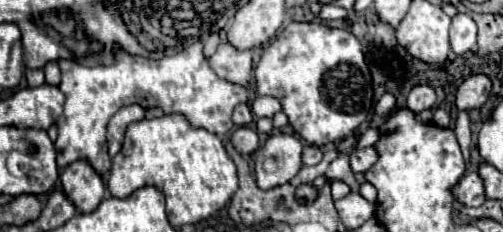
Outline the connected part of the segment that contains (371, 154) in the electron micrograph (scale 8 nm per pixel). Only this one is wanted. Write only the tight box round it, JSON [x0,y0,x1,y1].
[351,147,377,173]

